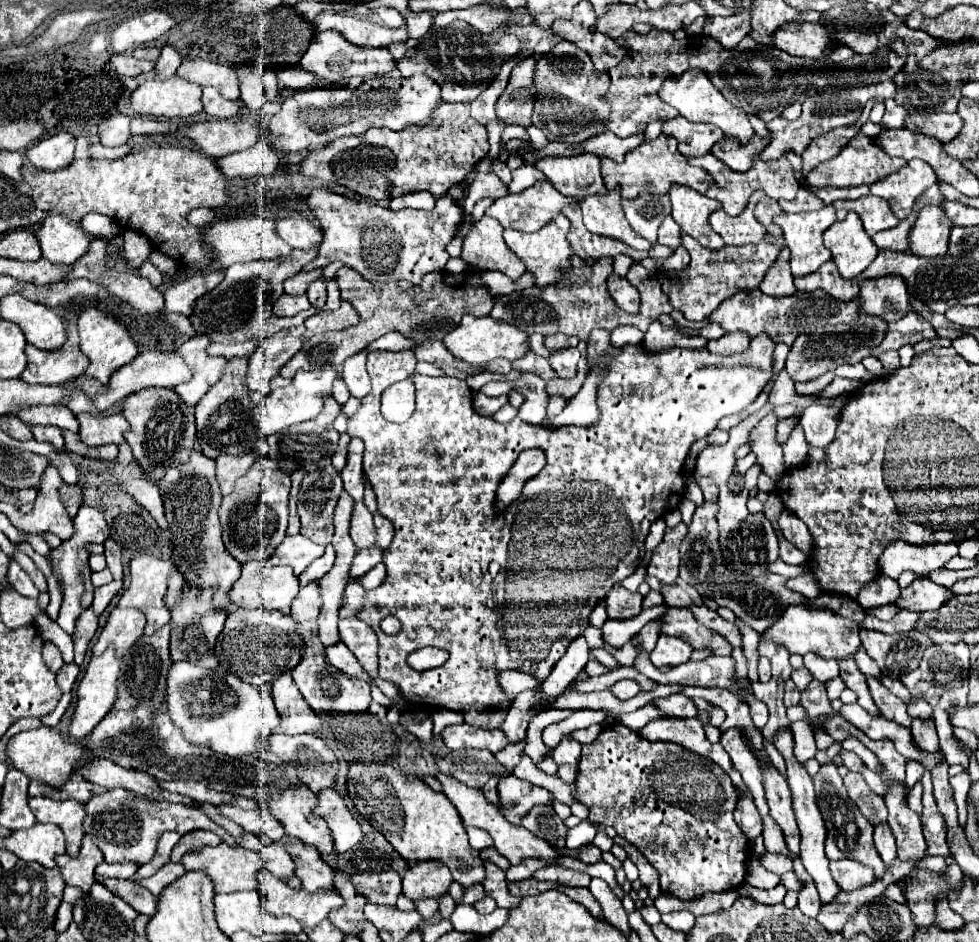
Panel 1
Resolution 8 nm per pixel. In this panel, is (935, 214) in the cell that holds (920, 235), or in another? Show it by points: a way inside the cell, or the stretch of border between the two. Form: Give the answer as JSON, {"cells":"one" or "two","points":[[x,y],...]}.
{"cells":"one","points":[[934,229]]}

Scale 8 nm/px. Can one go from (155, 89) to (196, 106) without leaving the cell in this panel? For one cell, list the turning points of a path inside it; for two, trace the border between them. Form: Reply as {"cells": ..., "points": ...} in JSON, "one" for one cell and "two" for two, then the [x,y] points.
{"cells":"one","points":[[176,96]]}

